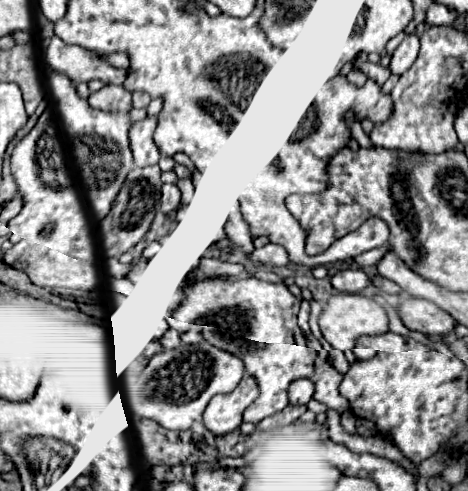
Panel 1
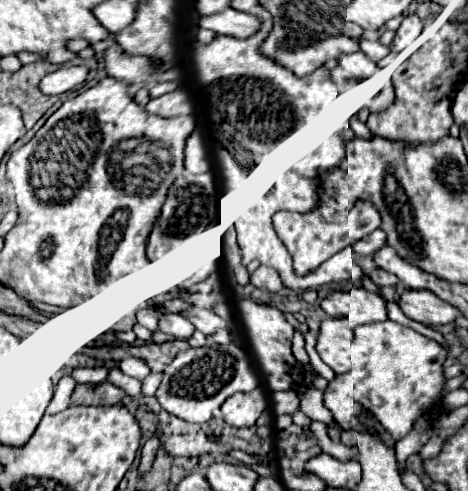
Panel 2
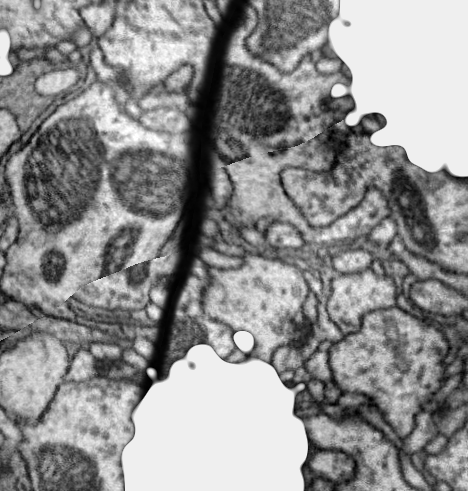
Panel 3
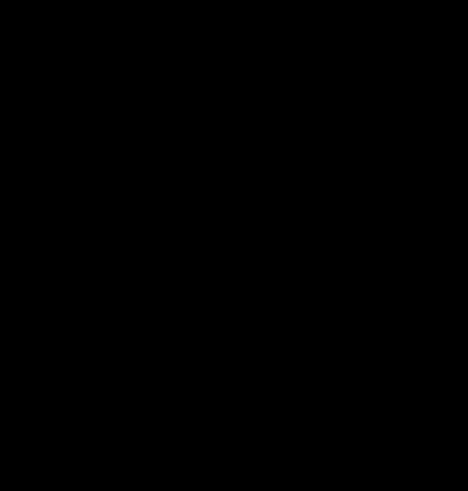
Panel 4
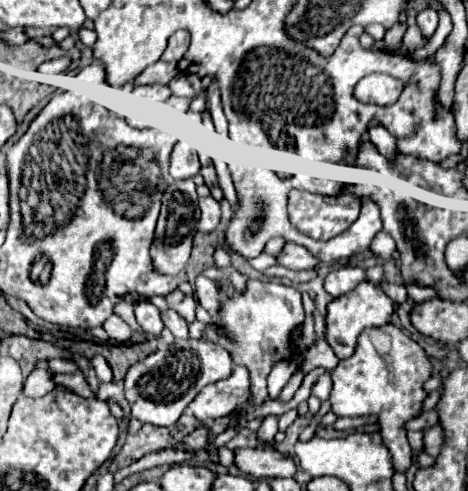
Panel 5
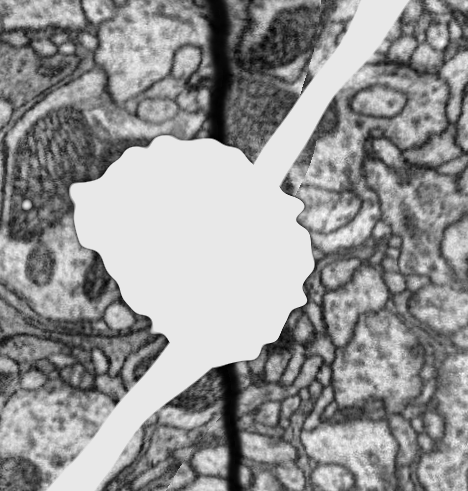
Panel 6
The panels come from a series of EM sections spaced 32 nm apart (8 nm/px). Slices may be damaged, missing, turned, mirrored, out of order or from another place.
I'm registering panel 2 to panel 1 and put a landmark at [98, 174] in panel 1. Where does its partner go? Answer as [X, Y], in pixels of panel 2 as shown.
[142, 178]

